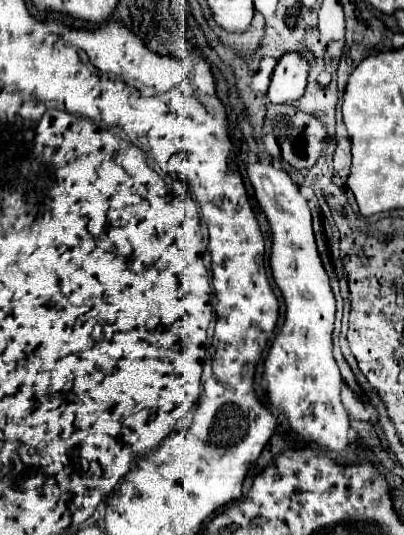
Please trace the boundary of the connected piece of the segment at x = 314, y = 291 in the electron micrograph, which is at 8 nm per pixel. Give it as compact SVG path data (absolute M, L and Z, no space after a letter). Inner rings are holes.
M264 162L246 164L248 178L254 188L254 196L272 228L272 276L286 302L286 320L276 340L272 342L264 360L262 380L266 384L266 396L274 410L286 416L288 426L302 440L314 442L340 456L350 446L350 418L342 404L342 376L332 356L332 330L336 302L328 282L328 274L316 250L312 216L308 202L298 190L298 184L284 172ZM316 360L316 368L312 368Z

